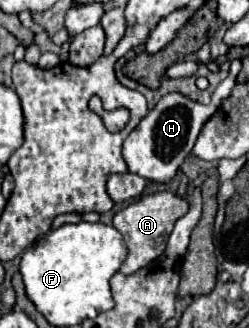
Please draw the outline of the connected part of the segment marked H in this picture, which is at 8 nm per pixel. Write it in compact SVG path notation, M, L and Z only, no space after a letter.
M220 86L220 90L214 94L212 102L208 106L194 102L178 92L162 96L156 106L140 120L140 124L128 134L122 146L122 156L128 164L128 170L142 176L150 182L170 182L178 168L184 164L188 154L192 152L196 138L204 126L204 122L214 114L216 106L226 98L226 88Z

